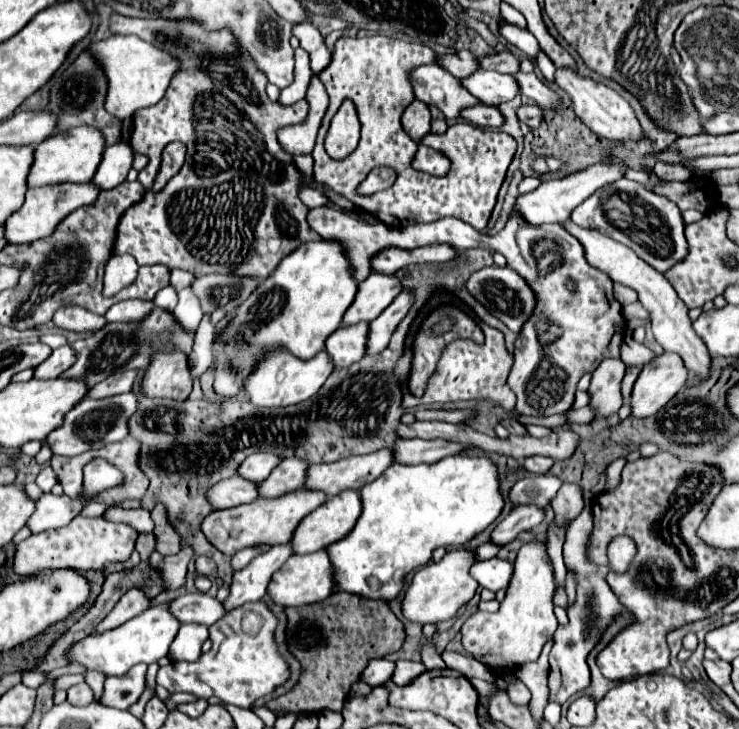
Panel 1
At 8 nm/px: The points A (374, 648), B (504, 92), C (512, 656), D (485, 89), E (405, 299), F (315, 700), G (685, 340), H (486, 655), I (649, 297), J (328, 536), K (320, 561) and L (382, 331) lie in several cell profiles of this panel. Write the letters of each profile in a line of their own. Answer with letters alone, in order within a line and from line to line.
A F
B D
C H
E L
G I
J
K

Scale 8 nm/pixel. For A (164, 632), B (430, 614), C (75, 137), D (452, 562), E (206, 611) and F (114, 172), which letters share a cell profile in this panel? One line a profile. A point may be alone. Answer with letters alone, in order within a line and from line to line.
A
B D
C
E
F

